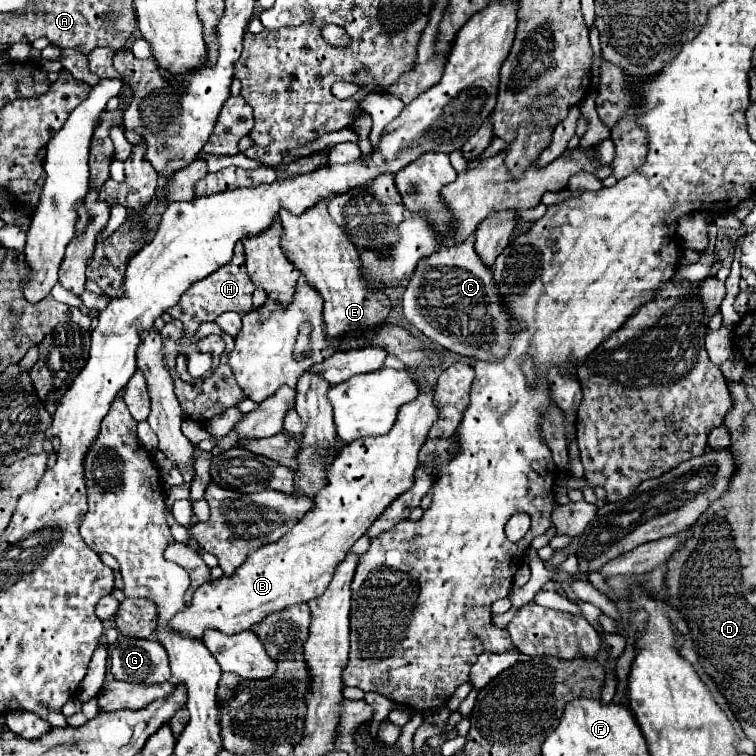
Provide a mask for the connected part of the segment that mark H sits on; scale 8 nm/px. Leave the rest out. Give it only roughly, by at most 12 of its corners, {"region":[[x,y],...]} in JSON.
{"region":[[243,243],[233,259],[195,283],[167,311],[187,327],[225,311],[251,311],[253,291]]}

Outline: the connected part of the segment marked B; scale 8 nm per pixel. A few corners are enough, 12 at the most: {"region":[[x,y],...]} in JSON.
{"region":[[433,393],[331,463],[313,511],[199,587],[171,627],[249,631],[323,595],[413,485]]}

